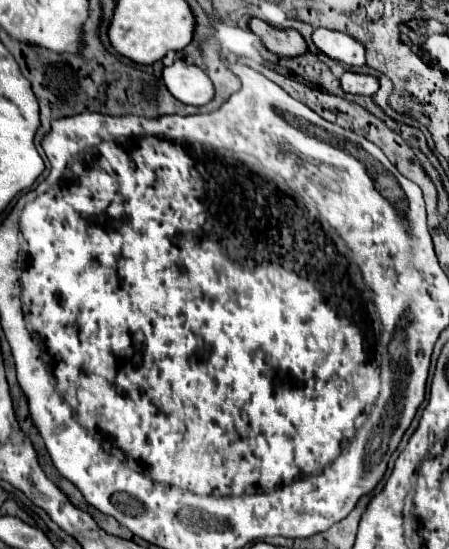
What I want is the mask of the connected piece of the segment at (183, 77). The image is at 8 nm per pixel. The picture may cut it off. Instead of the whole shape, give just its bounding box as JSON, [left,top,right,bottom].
[162,59,214,105]

